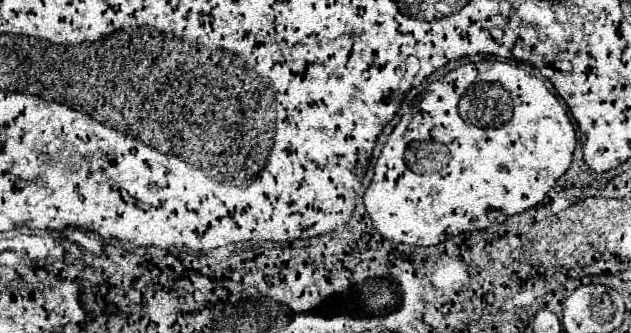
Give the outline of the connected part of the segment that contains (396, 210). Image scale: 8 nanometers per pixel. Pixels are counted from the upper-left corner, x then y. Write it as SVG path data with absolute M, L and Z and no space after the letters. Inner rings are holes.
M483 58L461 64L431 82L393 126L375 162L373 178L363 194L363 206L377 232L393 244L433 246L443 242L445 236L451 238L469 230L485 230L491 224L491 210L509 218L541 204L547 190L569 170L578 143L574 121L563 110L559 95L547 88L546 81L521 66ZM503 120L505 126L501 126L501 130L477 130L493 124L497 126ZM431 140L443 144L447 158L443 154L439 156L439 146L427 146Z

